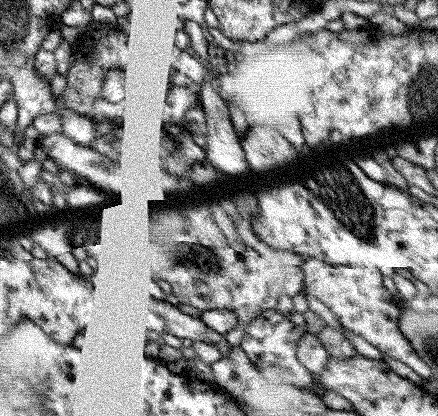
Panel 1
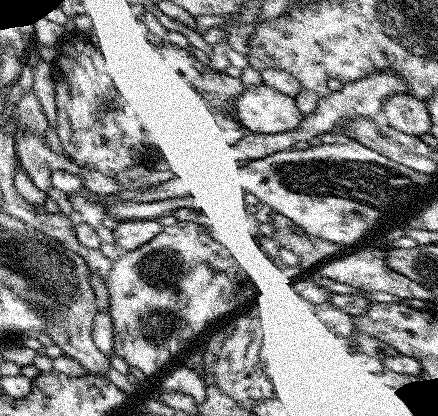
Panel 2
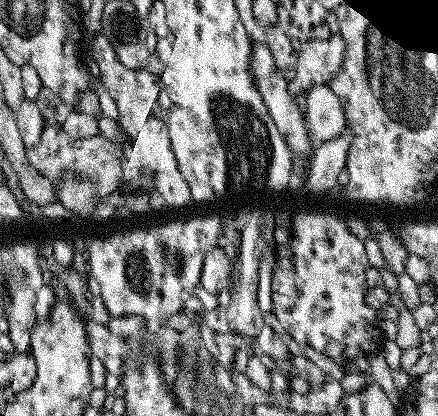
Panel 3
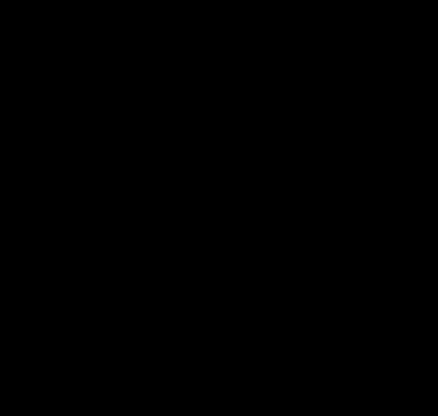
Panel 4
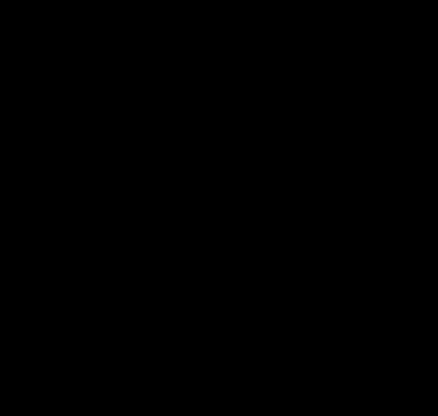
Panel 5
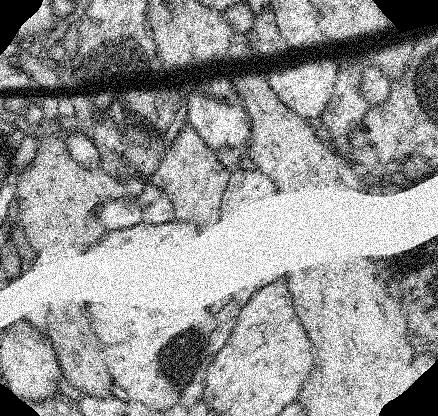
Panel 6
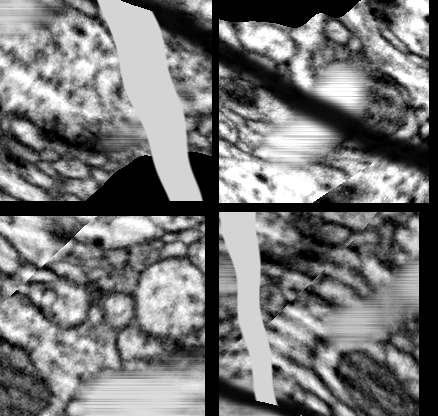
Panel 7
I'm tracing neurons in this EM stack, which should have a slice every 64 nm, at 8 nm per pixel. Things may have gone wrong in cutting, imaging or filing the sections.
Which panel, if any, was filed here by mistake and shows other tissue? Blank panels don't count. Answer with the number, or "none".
6

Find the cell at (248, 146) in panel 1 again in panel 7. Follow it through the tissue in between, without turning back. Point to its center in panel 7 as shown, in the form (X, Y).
(169, 296)

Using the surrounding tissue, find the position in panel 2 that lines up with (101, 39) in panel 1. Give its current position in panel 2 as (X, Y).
(76, 56)

